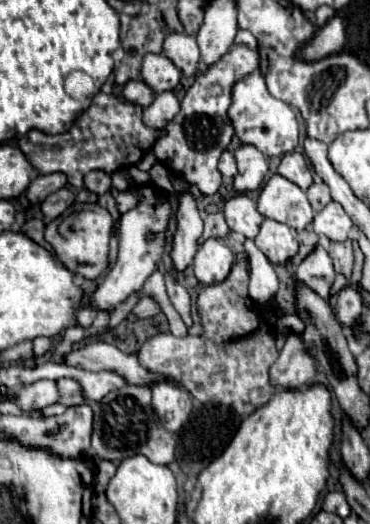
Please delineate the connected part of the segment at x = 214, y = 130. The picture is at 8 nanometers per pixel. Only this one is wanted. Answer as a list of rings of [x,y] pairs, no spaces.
[[[243,43],[229,49],[217,63],[209,65],[195,77],[195,83],[187,89],[181,101],[181,111],[165,127],[165,135],[159,137],[151,147],[159,163],[165,163],[167,169],[175,173],[179,169],[179,173],[189,183],[197,185],[203,195],[215,195],[219,191],[221,173],[217,169],[217,161],[235,135],[235,129],[227,117],[227,109],[231,105],[231,89],[237,81],[251,75],[257,67],[259,53],[255,49]]]

